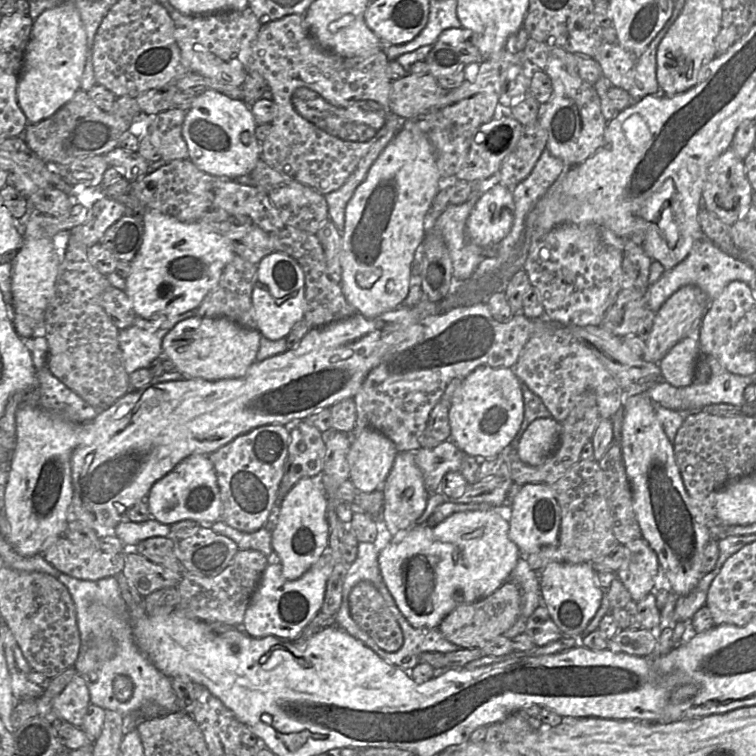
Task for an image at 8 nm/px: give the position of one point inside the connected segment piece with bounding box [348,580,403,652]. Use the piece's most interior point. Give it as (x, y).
(367, 607)

